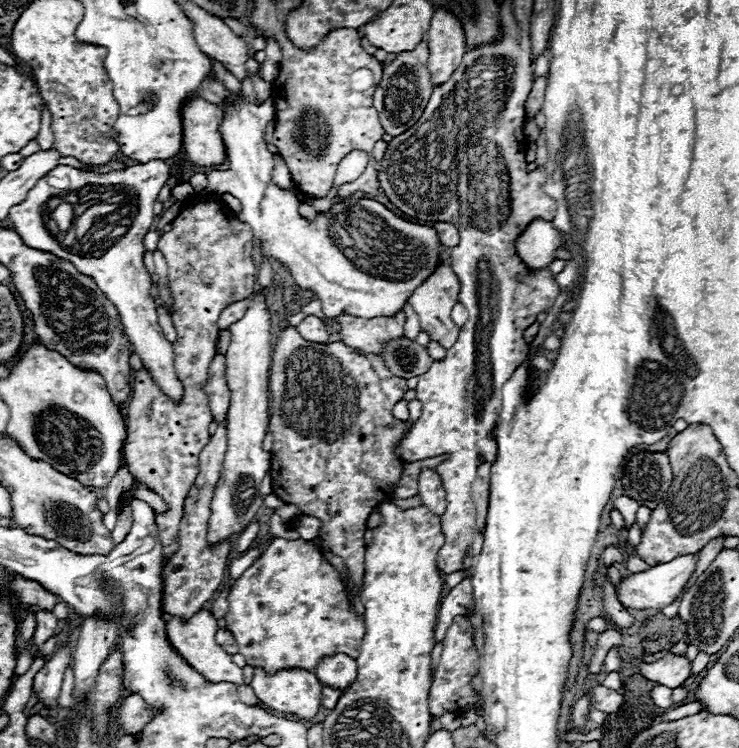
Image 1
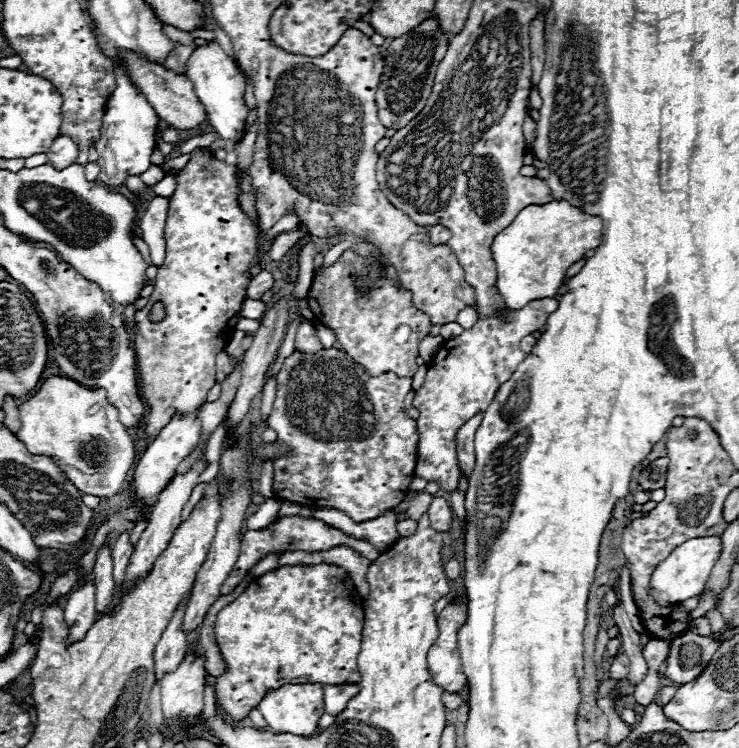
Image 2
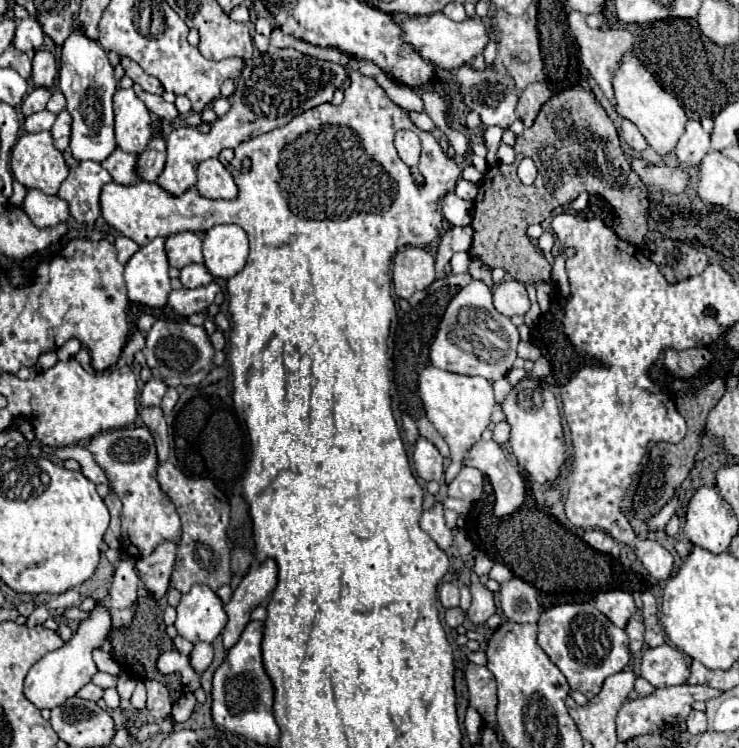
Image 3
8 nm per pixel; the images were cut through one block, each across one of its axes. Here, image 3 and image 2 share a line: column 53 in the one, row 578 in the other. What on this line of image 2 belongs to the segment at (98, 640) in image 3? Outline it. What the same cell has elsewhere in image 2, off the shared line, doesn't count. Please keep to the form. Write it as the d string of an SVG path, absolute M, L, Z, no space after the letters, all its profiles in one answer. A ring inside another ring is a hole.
M704 536L704 538L690 538L684 544L680 544L672 554L658 564L658 568L652 572L650 578L650 590L654 600L658 604L674 604L674 602L684 602L696 594L702 592L712 568L716 566L722 550L722 538L720 536Z

